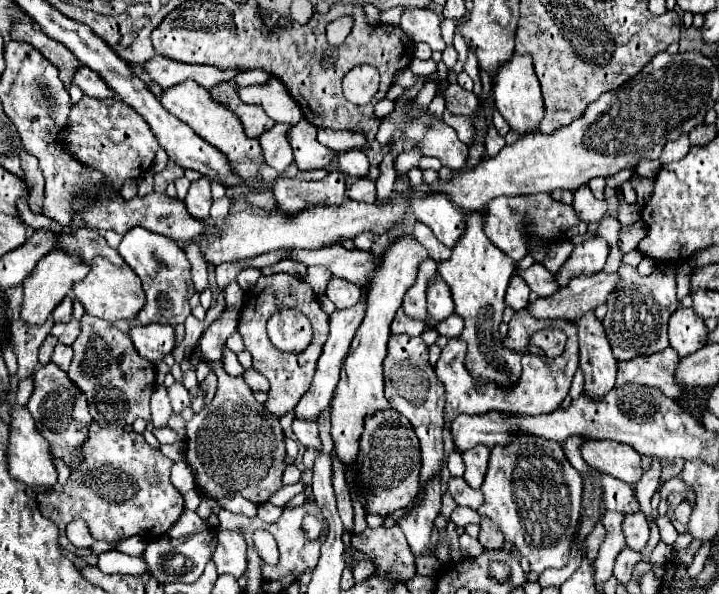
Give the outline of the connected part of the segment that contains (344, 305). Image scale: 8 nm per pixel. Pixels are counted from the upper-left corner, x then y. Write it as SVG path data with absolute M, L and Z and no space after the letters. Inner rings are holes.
M332 277L326 287L326 297L338 307L338 309L348 309L356 305L356 301L362 297L362 289L358 285L352 285L340 277Z

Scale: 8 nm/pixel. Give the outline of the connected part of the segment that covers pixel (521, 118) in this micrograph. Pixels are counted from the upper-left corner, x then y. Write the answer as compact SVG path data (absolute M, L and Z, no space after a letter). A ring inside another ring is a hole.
M514 55L508 65L500 67L500 71L494 77L494 105L502 113L502 117L508 121L510 129L518 135L526 135L538 129L540 121L544 119L544 101L540 93L540 83L536 79L532 59L530 57L518 57Z

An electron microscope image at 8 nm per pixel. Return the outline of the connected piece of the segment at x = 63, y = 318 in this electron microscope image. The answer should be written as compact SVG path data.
M64 297L64 301L60 301L52 313L56 323L68 323L72 319L72 299Z

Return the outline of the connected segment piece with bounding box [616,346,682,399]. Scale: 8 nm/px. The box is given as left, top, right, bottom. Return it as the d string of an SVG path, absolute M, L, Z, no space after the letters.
M670 346L654 355L634 357L632 361L618 361L616 387L638 383L660 389L670 399L680 399L682 391L674 383L676 361L680 357Z

